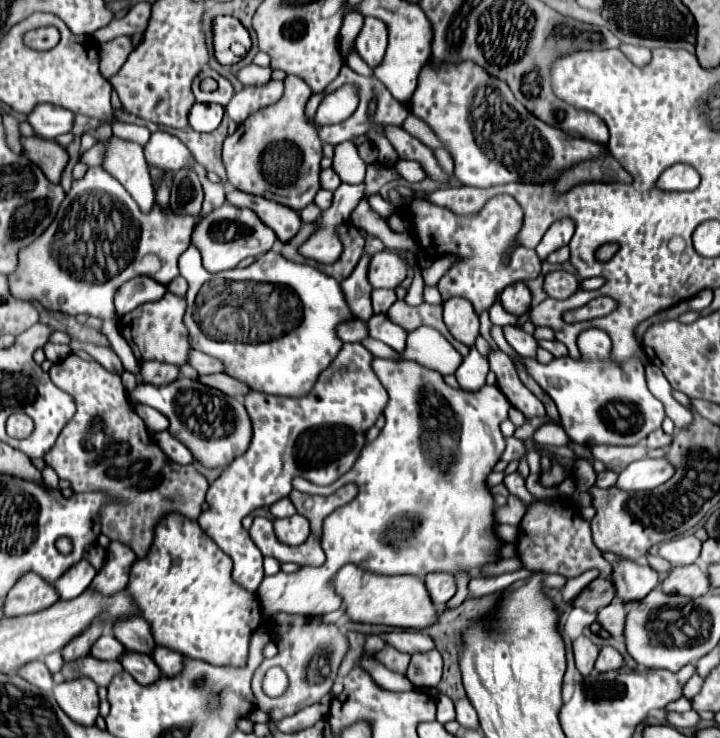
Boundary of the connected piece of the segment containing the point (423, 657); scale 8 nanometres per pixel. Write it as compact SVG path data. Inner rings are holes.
M429 651L411 655L411 663L405 675L417 689L425 689L425 687L437 687L437 683L441 681L441 669L443 659L439 651Z

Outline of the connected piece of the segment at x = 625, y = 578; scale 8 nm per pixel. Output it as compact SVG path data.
M621 559L619 565L613 567L613 585L617 589L617 597L623 603L641 601L659 585L659 575L651 567Z

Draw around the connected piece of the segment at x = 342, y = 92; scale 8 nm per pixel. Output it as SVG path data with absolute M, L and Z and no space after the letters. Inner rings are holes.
M287 75L283 97L273 107L267 107L265 111L259 111L257 115L245 119L237 127L237 131L225 139L223 163L227 169L227 181L235 189L273 199L295 211L301 211L313 201L313 197L321 189L319 161L323 157L317 127L321 127L323 123L337 123L353 115L359 105L359 87L349 83L329 93L327 99L321 101L321 107L315 113L313 121L305 117L305 103L311 93L313 91L301 77Z

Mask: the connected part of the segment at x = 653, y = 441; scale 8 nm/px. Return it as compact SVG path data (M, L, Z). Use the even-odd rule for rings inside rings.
M657 429L645 439L645 445L649 449L665 449L665 447L669 447L669 439L671 439L671 435L665 435L663 429Z

